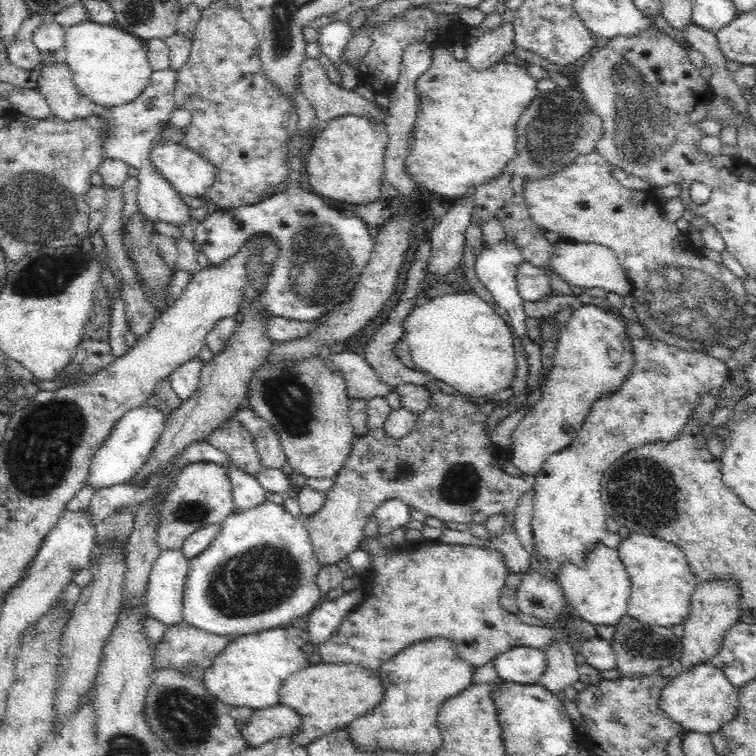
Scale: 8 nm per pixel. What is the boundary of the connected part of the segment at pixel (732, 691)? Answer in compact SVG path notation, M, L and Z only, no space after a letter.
M710 663L698 664L688 670L680 669L680 673L662 689L659 705L668 717L683 726L685 732L709 735L719 732L724 724L738 714L738 689L730 683L724 671Z

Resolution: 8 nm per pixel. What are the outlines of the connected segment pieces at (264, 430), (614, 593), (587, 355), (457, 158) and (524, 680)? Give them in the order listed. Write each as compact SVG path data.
M250 408L242 409L235 419L252 435L262 467L282 471L286 456L278 441L278 434L274 433L274 429L266 423L266 420L258 417Z
M601 542L597 544L596 550L590 552L586 568L575 565L562 566L557 580L568 598L569 605L581 616L581 620L587 620L594 626L614 626L621 616L627 614L626 602L631 593L629 574L622 565L618 552Z
M594 304L582 305L573 311L557 339L553 366L547 374L541 399L530 407L512 432L510 466L515 473L536 477L552 454L566 450L577 440L587 416L591 413L594 402L604 396L618 392L633 365L633 345L626 334L625 324L626 319L624 317Z
M436 46L433 48L430 68L424 71L420 78L418 78L415 88L416 95L418 95L418 110L414 120L415 139L413 140L413 147L407 151L404 171L408 173L408 177L414 181L414 184L418 182L423 188L429 190L430 193L440 194L440 196L448 196L448 198L454 199L462 198L462 196L468 192L470 186L474 186L475 188L480 186L482 182L488 182L490 178L496 178L496 176L502 172L502 168L514 158L516 143L515 127L516 124L518 124L518 118L522 116L522 112L530 106L532 100L540 93L537 88L537 80L532 78L528 70L525 70L524 66L500 61L490 66L487 70L476 71L466 60L464 60L464 62L456 60L444 46Z
M530 646L514 647L492 661L497 677L511 683L534 684L546 668L544 651Z

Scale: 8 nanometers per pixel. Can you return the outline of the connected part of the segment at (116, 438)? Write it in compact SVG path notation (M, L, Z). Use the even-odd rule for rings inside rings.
M147 403L125 412L114 426L113 433L102 444L102 448L94 454L93 465L90 466L85 486L92 485L94 491L98 491L128 483L135 476L134 474L147 464L147 459L158 443L165 426L166 419L163 412L156 407L150 407Z

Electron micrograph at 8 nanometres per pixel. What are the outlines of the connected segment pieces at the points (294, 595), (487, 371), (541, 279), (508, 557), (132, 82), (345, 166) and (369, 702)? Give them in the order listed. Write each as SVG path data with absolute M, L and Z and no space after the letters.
M265 500L264 503L258 506L252 506L248 510L240 510L240 512L232 512L222 522L221 529L216 535L216 538L207 546L205 550L195 558L190 559L189 572L186 575L186 582L183 590L182 598L182 620L186 624L194 626L196 629L206 631L218 637L241 637L247 634L257 633L263 630L273 629L279 626L284 626L294 619L305 618L309 612L316 608L319 604L321 590L316 584L318 571L322 565L318 563L318 557L312 549L311 540L308 532L304 527L304 516L294 516L282 505L276 505L273 502Z
M473 292L430 295L428 300L418 303L405 318L403 334L403 339L409 346L411 360L423 372L446 382L462 395L494 395L509 388L514 380L516 354L512 343L512 331L504 319L490 307L490 303Z
M522 261L516 273L517 291L525 302L540 300L548 291L552 292L549 281L551 270L538 268L531 262Z
M509 518L501 535L488 539L488 548L504 555L508 574L530 570L530 555L517 539L513 521Z
M84 21L65 30L66 63L76 89L99 108L132 102L146 89L153 74L142 40L119 29Z
M347 114L323 122L312 133L303 157L310 188L318 196L355 205L378 200L384 180L384 156L388 141L386 124L375 119Z
M318 663L291 674L279 690L280 704L292 707L301 715L301 725L291 736L298 746L307 747L317 738L346 728L350 721L360 718L384 698L385 689L378 671L368 671L354 663Z

